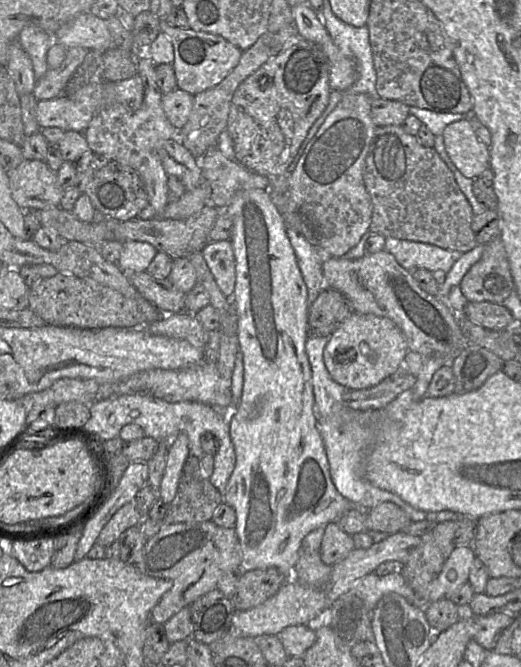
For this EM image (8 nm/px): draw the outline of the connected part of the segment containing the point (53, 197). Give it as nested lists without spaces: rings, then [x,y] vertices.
[[[25,159],[7,175],[11,196],[22,210],[59,207],[64,190],[45,161]]]

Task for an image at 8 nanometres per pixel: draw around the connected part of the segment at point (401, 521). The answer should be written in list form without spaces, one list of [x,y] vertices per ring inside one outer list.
[[[382,502],[366,510],[368,531],[381,531],[395,534],[403,530],[412,520],[410,516],[393,502]]]

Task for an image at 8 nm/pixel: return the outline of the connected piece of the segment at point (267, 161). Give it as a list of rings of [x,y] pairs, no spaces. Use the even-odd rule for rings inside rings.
[[[304,38],[289,43],[278,55],[249,75],[232,97],[226,130],[233,142],[236,161],[265,177],[286,174],[309,128],[325,110],[331,91],[329,65],[321,48]]]

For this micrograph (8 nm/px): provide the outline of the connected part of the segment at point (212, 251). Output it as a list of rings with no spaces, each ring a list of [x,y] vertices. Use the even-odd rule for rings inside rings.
[[[231,241],[209,242],[201,253],[223,295],[232,297],[235,289],[236,271]]]

